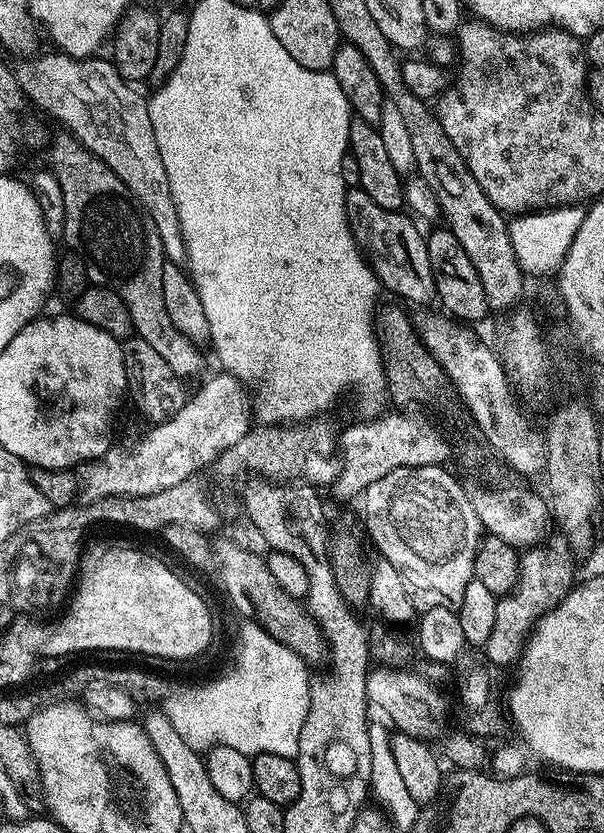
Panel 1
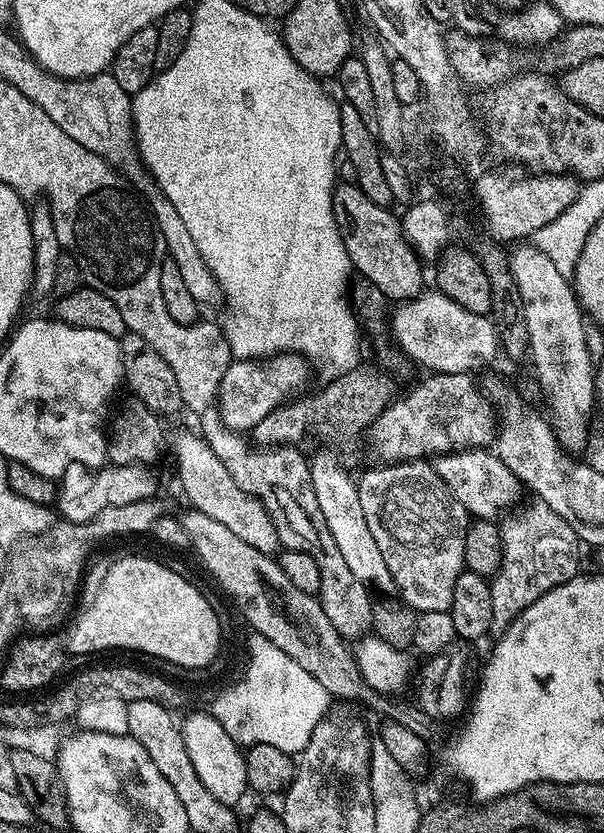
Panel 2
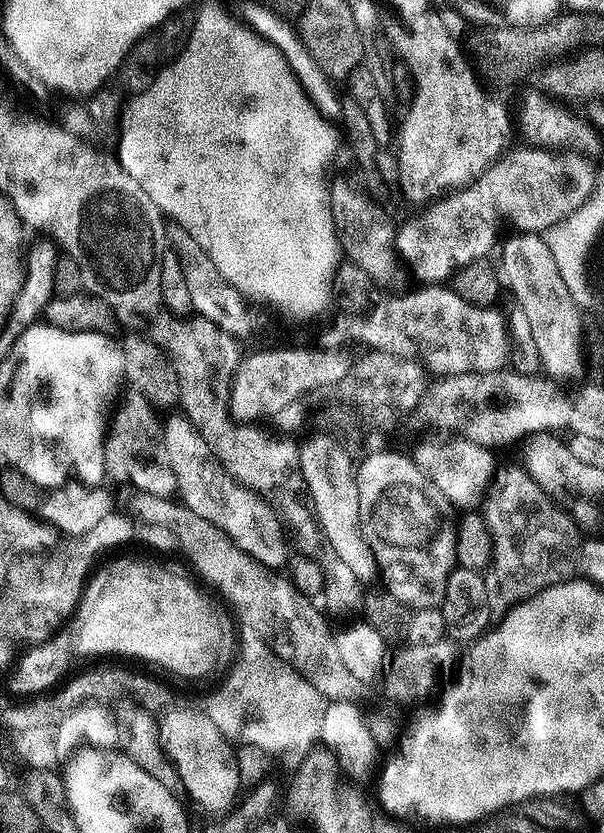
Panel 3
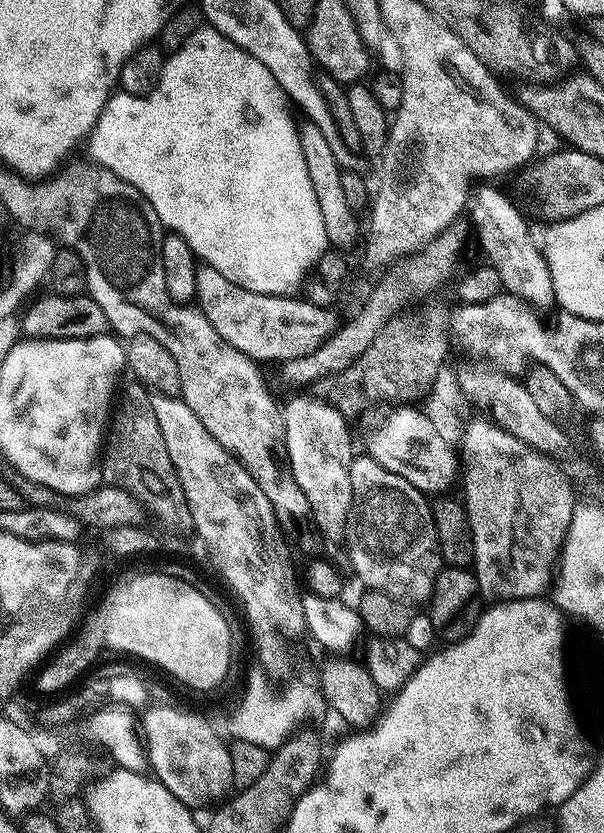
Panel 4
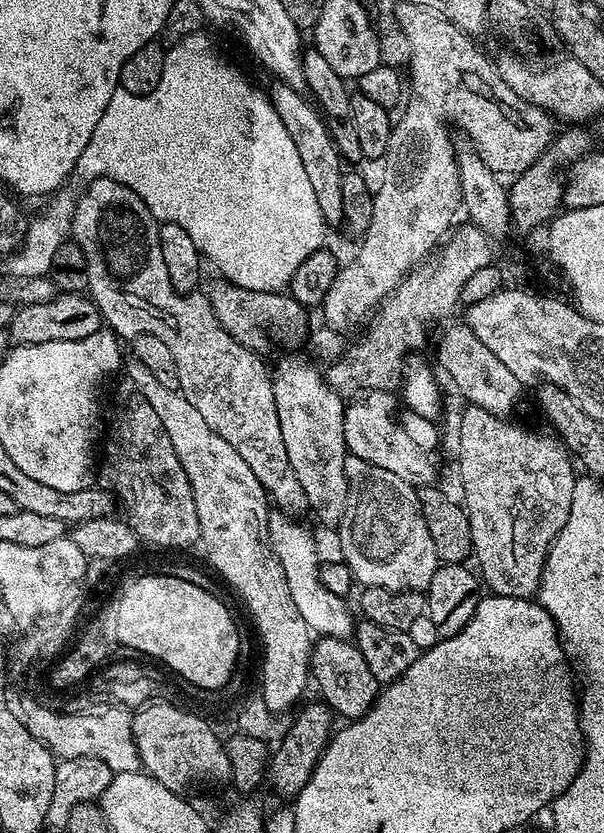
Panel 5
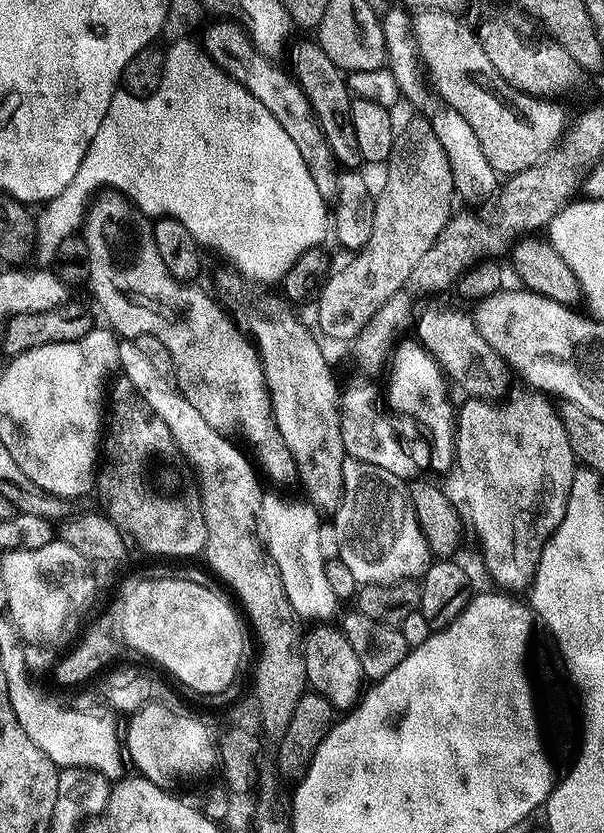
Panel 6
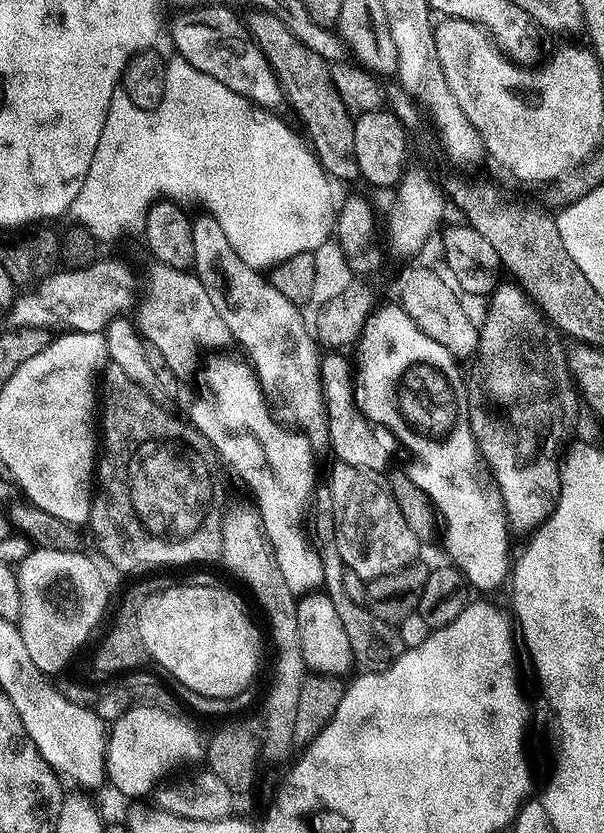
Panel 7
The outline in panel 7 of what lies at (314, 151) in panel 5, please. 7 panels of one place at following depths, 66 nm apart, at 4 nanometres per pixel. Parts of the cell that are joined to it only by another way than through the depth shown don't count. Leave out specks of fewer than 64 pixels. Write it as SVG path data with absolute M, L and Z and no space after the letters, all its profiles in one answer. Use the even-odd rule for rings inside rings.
M196 7L179 13L172 24L172 44L175 51L186 58L192 66L210 78L218 78L222 86L247 96L253 104L269 110L280 110L286 104L284 87L276 69L268 61L248 30L247 23L240 20L228 8Z

